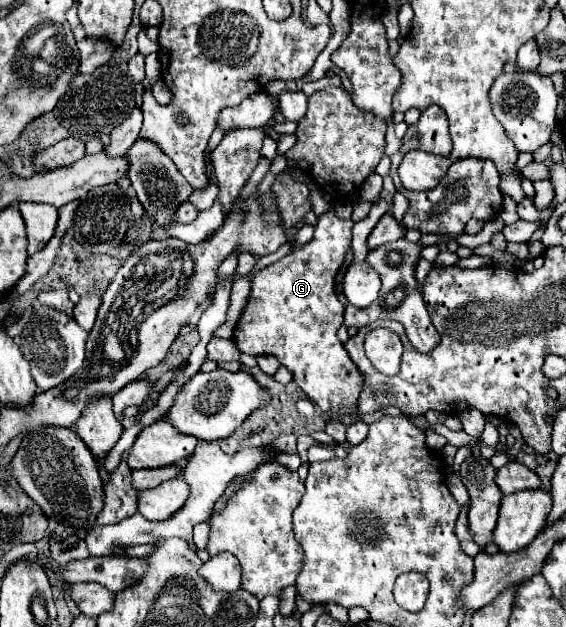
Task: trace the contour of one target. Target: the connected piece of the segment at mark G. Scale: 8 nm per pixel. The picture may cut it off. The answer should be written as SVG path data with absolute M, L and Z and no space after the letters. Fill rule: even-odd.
M327 211L317 217L315 235L309 243L293 249L289 255L279 259L277 263L261 269L253 277L251 291L237 327L235 327L235 345L247 355L273 355L295 375L295 383L307 393L307 397L321 407L325 413L337 415L355 415L359 393L363 391L365 377L363 371L351 361L343 343L337 337L337 329L343 323L343 305L335 293L335 275L343 263L343 257L351 245L351 219L339 219L335 211Z

